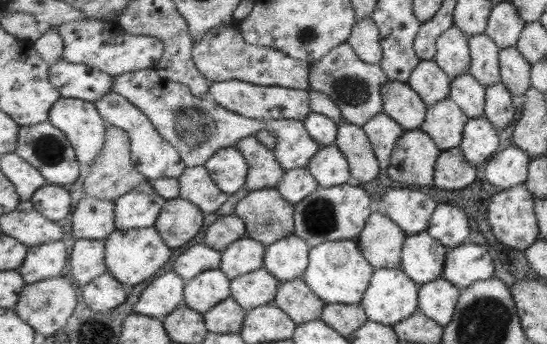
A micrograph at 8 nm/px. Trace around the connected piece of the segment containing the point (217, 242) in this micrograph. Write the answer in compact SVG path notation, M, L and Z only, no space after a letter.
M237 214L218 216L208 227L204 243L218 251L225 250L231 243L246 237L247 224Z

